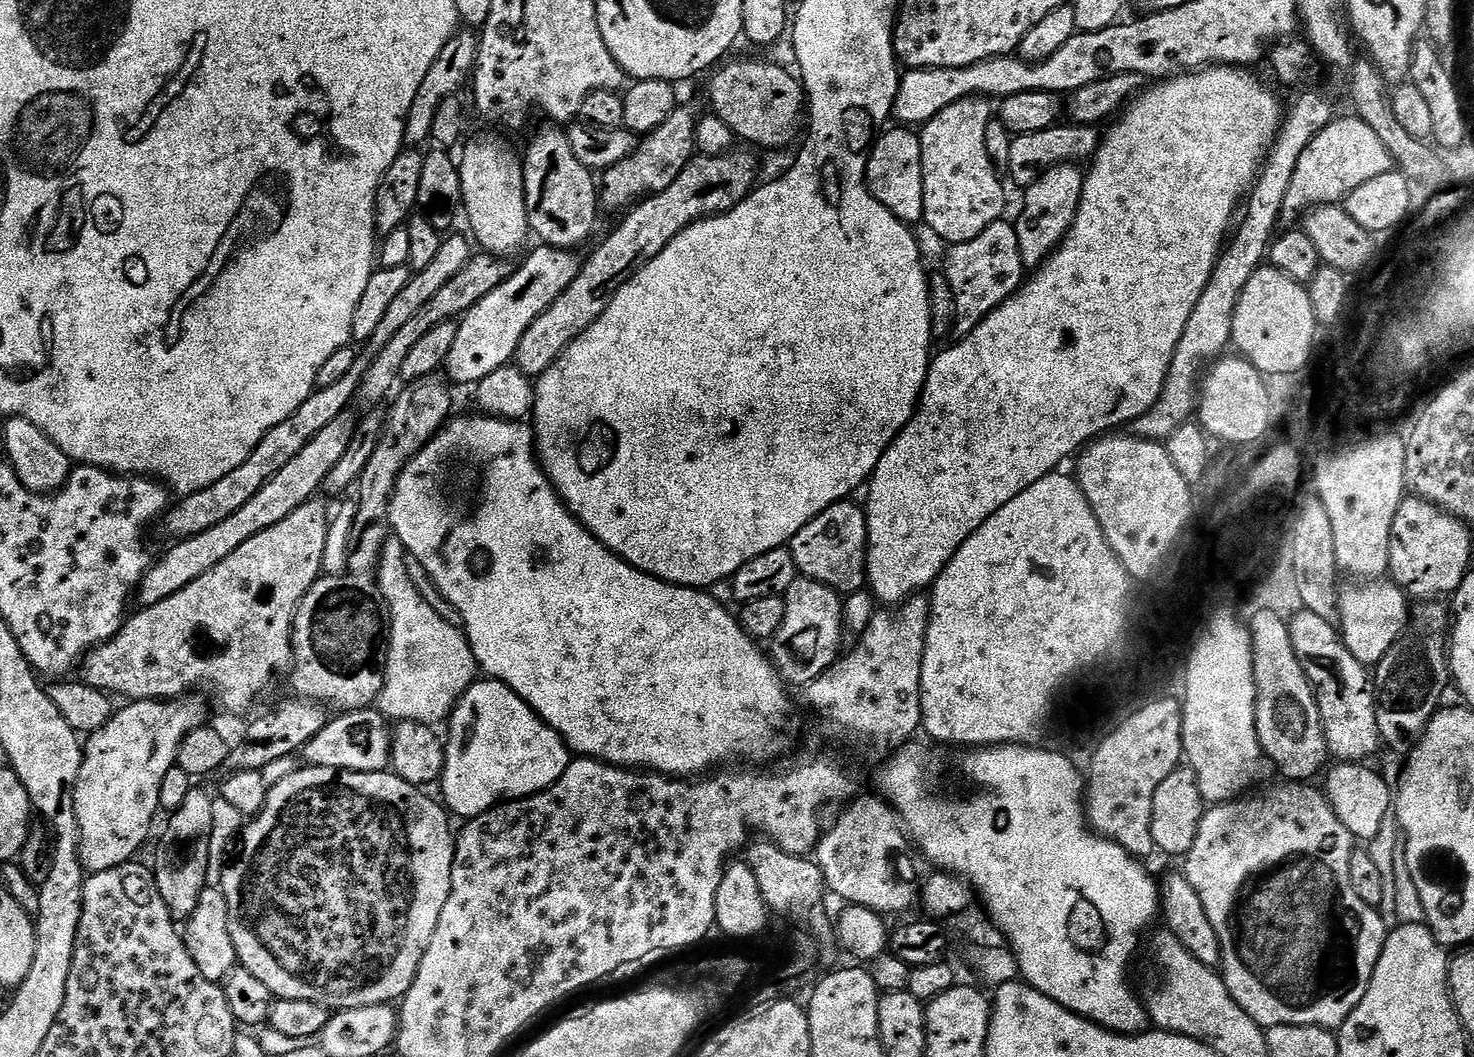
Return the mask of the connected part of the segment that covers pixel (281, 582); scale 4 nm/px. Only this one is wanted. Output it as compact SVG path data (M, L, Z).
M313 498L305 501L292 514L282 518L282 522L270 526L270 530L262 530L262 534L254 534L254 538L242 542L242 546L238 546L238 550L234 550L234 554L230 554L230 558L222 558L222 562L218 562L218 566L214 566L214 570L206 570L206 574L202 574L202 578L190 582L190 586L178 590L178 594L170 594L170 598L166 598L166 602L158 602L149 608L141 607L140 612L134 613L133 616L131 613L118 630L118 634L114 634L103 644L97 644L84 657L78 668L79 679L89 684L90 687L96 687L98 691L111 694L113 697L125 696L123 699L128 702L134 700L175 700L199 690L201 693L209 692L228 712L246 711L271 686L272 679L284 667L285 671L293 663L292 623L302 598L310 590L310 586L314 586L314 582L319 580L322 575L323 550L326 549L330 508L328 510L327 506L319 499Z

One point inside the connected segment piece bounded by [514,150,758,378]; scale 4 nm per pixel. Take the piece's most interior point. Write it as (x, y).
(710, 185)

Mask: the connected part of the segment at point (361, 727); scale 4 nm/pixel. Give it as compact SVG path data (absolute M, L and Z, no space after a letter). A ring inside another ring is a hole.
M372 706L341 711L306 742L302 749L303 763L314 768L332 768L336 773L385 771L392 758L392 737L389 725L384 723L384 713Z

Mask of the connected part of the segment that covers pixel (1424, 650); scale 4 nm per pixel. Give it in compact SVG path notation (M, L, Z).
M1420 602L1411 609L1410 631L1401 636L1390 650L1374 665L1374 691L1376 693L1376 717L1378 734L1383 747L1393 748L1401 754L1409 751L1410 745L1419 740L1432 715L1441 707L1440 696L1450 684L1450 669L1446 657L1446 633L1450 628L1450 612L1440 602Z

